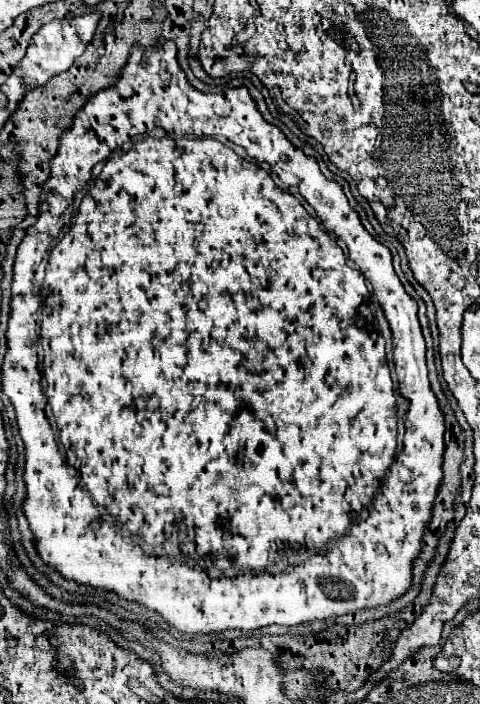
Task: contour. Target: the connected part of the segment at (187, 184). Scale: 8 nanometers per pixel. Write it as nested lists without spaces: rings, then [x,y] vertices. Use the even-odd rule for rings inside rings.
[[[164,41],[164,43],[162,43],[162,45],[160,45],[160,47],[156,47],[156,45],[154,45],[154,47],[152,47],[152,49],[142,49],[142,47],[140,47],[140,45],[134,45],[134,47],[132,47],[132,51],[130,51],[130,55],[128,55],[128,61],[126,61],[126,65],[124,65],[124,67],[122,67],[122,69],[120,69],[120,75],[118,75],[118,79],[116,79],[116,83],[112,83],[112,87],[106,87],[106,89],[102,89],[102,91],[98,91],[98,93],[96,93],[96,95],[90,95],[90,97],[88,97],[88,99],[86,99],[86,103],[84,103],[84,105],[82,105],[82,109],[78,109],[78,113],[76,113],[76,115],[74,115],[74,119],[72,119],[72,127],[68,127],[68,129],[64,129],[64,131],[62,131],[62,135],[60,135],[60,147],[58,147],[58,153],[56,153],[56,155],[54,155],[54,157],[52,157],[52,159],[50,159],[50,165],[48,165],[48,167],[50,167],[50,175],[48,175],[48,179],[46,179],[46,183],[44,183],[44,185],[42,185],[42,195],[44,195],[44,199],[42,199],[42,205],[44,205],[44,209],[46,209],[46,211],[40,211],[40,215],[38,215],[38,221],[36,221],[36,223],[34,223],[34,225],[32,225],[32,227],[28,227],[28,229],[26,229],[26,231],[24,231],[24,239],[22,239],[22,241],[20,241],[20,245],[18,245],[18,249],[16,249],[16,259],[14,259],[14,271],[12,271],[12,299],[10,299],[10,319],[8,319],[8,331],[6,331],[6,345],[8,345],[8,349],[6,349],[6,355],[4,355],[4,363],[2,363],[2,393],[4,393],[4,395],[8,395],[8,399],[10,399],[10,401],[12,401],[12,405],[14,405],[14,411],[16,411],[16,421],[20,421],[20,427],[22,427],[22,433],[20,433],[20,437],[22,437],[22,441],[24,441],[24,449],[26,449],[26,461],[24,461],[24,483],[26,483],[26,497],[24,497],[24,501],[22,501],[22,511],[24,511],[24,515],[26,515],[26,519],[28,519],[28,525],[30,525],[30,531],[32,531],[32,535],[34,535],[34,547],[36,547],[36,551],[38,551],[38,555],[40,555],[40,559],[42,559],[42,561],[44,561],[44,563],[46,563],[46,565],[48,565],[48,567],[50,567],[50,569],[52,569],[52,571],[56,571],[56,573],[60,573],[60,575],[62,575],[62,577],[64,577],[64,579],[68,579],[68,581],[74,581],[74,583],[78,583],[78,585],[82,585],[82,587],[94,587],[94,589],[104,589],[104,591],[112,591],[112,593],[116,593],[116,595],[120,595],[120,597],[124,597],[124,599],[128,599],[128,601],[132,601],[132,603],[138,603],[138,605],[144,605],[144,607],[148,607],[148,609],[150,609],[150,611],[156,611],[156,613],[158,613],[158,615],[160,615],[160,617],[162,617],[162,619],[164,619],[164,621],[166,621],[166,623],[168,623],[168,625],[170,625],[170,627],[174,627],[174,629],[178,629],[178,631],[180,631],[180,633],[184,633],[184,635],[196,635],[196,633],[222,633],[222,631],[228,631],[228,629],[240,629],[240,631],[254,631],[254,629],[260,629],[260,627],[268,627],[268,625],[286,625],[286,627],[292,627],[292,625],[302,625],[302,623],[312,623],[312,621],[324,621],[324,619],[332,619],[332,617],[342,617],[342,615],[348,615],[348,613],[358,613],[358,611],[364,611],[364,609],[374,609],[374,607],[380,607],[380,605],[388,605],[388,603],[392,603],[392,601],[394,601],[394,599],[398,599],[398,597],[402,597],[402,595],[404,595],[404,593],[406,593],[406,591],[408,591],[408,589],[410,589],[410,585],[412,585],[412,567],[414,567],[414,561],[416,561],[416,559],[418,559],[418,557],[420,557],[420,551],[422,551],[422,537],[424,537],[424,529],[426,529],[426,525],[428,525],[428,521],[430,521],[430,519],[432,519],[432,505],[434,505],[434,499],[436,499],[436,495],[438,495],[438,487],[440,487],[440,485],[442,485],[442,461],[444,461],[444,451],[446,451],[446,445],[444,445],[444,413],[442,413],[442,409],[440,409],[440,403],[438,403],[438,399],[436,399],[436,395],[434,395],[434,391],[432,391],[432,387],[430,387],[430,381],[428,381],[428,369],[426,369],[426,343],[424,343],[424,335],[422,335],[422,327],[420,327],[420,321],[418,321],[418,303],[416,303],[416,301],[414,301],[414,299],[412,299],[412,297],[410,297],[410,295],[408,295],[408,293],[406,293],[406,291],[404,291],[404,285],[402,285],[402,283],[400,283],[400,279],[398,279],[398,277],[396,277],[396,273],[394,273],[394,267],[392,267],[392,253],[390,253],[390,249],[388,249],[388,247],[384,247],[384,245],[382,245],[382,243],[378,243],[378,241],[376,241],[376,239],[374,239],[374,237],[372,237],[372,235],[370,235],[370,233],[368,233],[368,231],[366,231],[366,229],[364,229],[364,225],[362,225],[362,223],[360,223],[360,217],[358,217],[358,213],[356,213],[356,211],[354,211],[354,209],[352,209],[352,207],[350,207],[350,203],[348,203],[348,199],[346,199],[346,195],[344,195],[344,191],[342,191],[342,187],[340,187],[340,185],[338,185],[338,183],[336,183],[336,181],[330,181],[330,179],[326,179],[326,177],[324,177],[324,175],[322,175],[322,171],[320,171],[320,167],[318,167],[318,163],[316,163],[316,159],[314,159],[314,157],[308,157],[308,155],[304,155],[304,153],[302,153],[302,151],[300,151],[300,149],[296,149],[296,147],[294,147],[294,145],[292,145],[292,143],[290,143],[290,141],[288,141],[288,139],[286,139],[286,135],[284,135],[284,133],[282,133],[282,131],[280,131],[280,129],[278,129],[278,127],[274,127],[274,125],[270,125],[270,123],[268,123],[268,121],[266,121],[266,119],[264,119],[264,117],[262,117],[262,115],[260,115],[260,111],[258,111],[258,107],[256,107],[256,103],[254,103],[254,99],[252,99],[252,97],[250,97],[250,93],[248,93],[248,89],[246,89],[246,87],[244,87],[244,85],[242,85],[242,87],[234,87],[234,89],[224,89],[224,91],[220,91],[220,93],[216,93],[216,95],[210,95],[210,93],[202,93],[202,91],[198,91],[198,89],[194,89],[194,87],[192,87],[192,85],[190,85],[190,83],[188,83],[188,79],[186,79],[186,73],[184,73],[184,69],[182,69],[182,67],[180,67],[180,63],[178,63],[178,59],[176,59],[176,57],[178,57],[178,47],[176,47],[176,43],[174,43],[174,41]],[[156,127],[162,127],[162,129],[166,129],[166,131],[174,131],[174,133],[190,133],[190,135],[196,135],[196,137],[188,137],[188,135],[184,135],[184,137],[172,137],[172,135],[164,135],[164,137],[162,137],[162,139],[158,139],[158,137],[150,137],[150,135],[144,135],[144,133],[148,133],[148,131],[152,131],[152,129],[156,129]],[[202,135],[226,135],[226,137],[228,137],[228,141],[232,141],[232,143],[236,143],[236,145],[242,145],[242,147],[244,147],[244,149],[246,149],[246,153],[248,153],[248,156],[247,156],[247,155],[246,155],[246,157],[245,157],[245,158],[244,158],[244,157],[240,157],[240,155],[236,155],[236,153],[234,153],[234,149],[230,149],[230,147],[228,147],[228,145],[224,145],[224,143],[220,143],[220,141],[218,141],[218,139],[214,139],[214,137],[202,137]],[[130,143],[132,143],[132,147],[130,147],[130,149],[128,149],[128,151],[120,151],[120,149],[124,149],[124,147],[126,147],[126,145],[130,145]],[[102,159],[106,159],[106,163],[104,163],[104,169],[102,169],[102,173],[100,173],[100,177],[98,177],[98,179],[94,179],[94,183],[92,183],[92,187],[90,187],[90,189],[88,189],[88,193],[86,193],[86,195],[84,195],[84,197],[82,197],[82,203],[80,203],[80,207],[78,207],[78,215],[76,215],[76,219],[74,219],[74,223],[72,223],[72,225],[70,225],[70,229],[68,229],[68,233],[64,233],[64,237],[62,237],[62,239],[60,239],[60,241],[58,241],[58,243],[56,243],[56,245],[54,245],[54,247],[52,247],[52,249],[50,249],[50,245],[52,245],[52,241],[56,241],[56,239],[58,239],[58,235],[60,235],[60,231],[62,231],[62,227],[64,227],[64,225],[66,225],[66,221],[64,221],[64,219],[62,219],[62,217],[64,217],[64,211],[66,211],[66,209],[70,209],[70,207],[72,207],[72,201],[74,201],[74,195],[76,195],[76,193],[78,193],[78,191],[80,191],[80,189],[82,189],[82,187],[84,187],[84,185],[86,185],[86,183],[90,183],[90,171],[92,171],[92,167],[94,167],[94,165],[96,165],[96,163],[98,163],[98,161],[102,161]],[[347,247],[348,247],[348,256],[347,256],[347,257],[346,257],[346,256],[345,256],[345,255],[344,255],[344,251],[342,251],[342,248],[347,248]],[[46,249],[50,249],[50,257],[48,257],[48,265],[46,265],[46,277],[44,277],[44,283],[42,283],[42,291],[40,291],[40,297],[42,297],[42,301],[38,301],[38,285],[40,285],[40,279],[36,279],[36,271],[38,271],[38,267],[40,267],[40,263],[42,263],[42,259],[44,259],[44,257],[46,257]],[[374,301],[375,301],[375,302],[377,302],[377,303],[380,303],[380,305],[382,305],[382,309],[384,309],[384,315],[386,315],[386,319],[388,319],[388,323],[390,323],[390,329],[392,329],[392,339],[394,339],[394,365],[396,365],[396,373],[398,373],[398,393],[400,393],[400,395],[402,395],[402,397],[406,397],[406,399],[408,399],[408,401],[410,401],[410,407],[408,407],[408,411],[406,411],[406,415],[404,415],[404,423],[406,423],[406,435],[404,435],[404,449],[402,449],[402,453],[398,453],[398,457],[396,457],[396,425],[398,425],[398,409],[396,409],[396,393],[394,393],[394,383],[392,383],[392,377],[390,377],[390,367],[388,367],[388,359],[386,359],[386,341],[384,341],[384,337],[382,337],[382,335],[380,335],[380,331],[378,331],[378,329],[376,329],[376,321],[378,321],[378,319],[376,319],[376,304],[377,304],[377,303],[375,303],[375,302],[374,302]],[[40,305],[42,305],[42,323],[40,323],[40,345],[42,345],[42,375],[44,375],[44,379],[46,379],[46,395],[44,395],[44,393],[42,393],[42,385],[40,385],[40,369],[38,369],[38,357],[36,357],[36,347],[34,347],[34,345],[36,345],[36,341],[38,341],[38,333],[36,333],[36,313],[38,313],[38,309],[40,309]],[[46,397],[48,397],[48,403],[50,403],[50,407],[52,407],[52,415],[54,415],[54,419],[56,419],[56,427],[58,427],[58,437],[60,437],[60,443],[62,443],[62,447],[64,447],[64,451],[66,451],[66,459],[68,459],[68,465],[70,465],[70,467],[74,467],[74,469],[76,469],[76,471],[78,471],[78,475],[80,475],[80,479],[82,479],[82,483],[84,483],[84,485],[86,485],[86,489],[88,489],[88,493],[90,493],[90,495],[88,495],[88,493],[86,493],[86,491],[84,491],[84,489],[82,489],[82,485],[80,485],[80,481],[78,481],[78,479],[76,479],[76,477],[70,477],[70,475],[68,475],[68,473],[66,473],[66,471],[64,471],[64,461],[62,461],[62,455],[60,455],[60,451],[58,451],[58,445],[56,445],[56,435],[54,435],[54,431],[52,431],[52,427],[50,427],[50,423],[48,423],[48,417],[46,417],[46,413],[44,413],[44,407],[46,407]],[[380,483],[382,483],[382,495],[376,495],[376,491],[378,491],[378,489],[380,489]],[[366,507],[368,507],[368,511],[370,511],[370,517],[366,517],[366,519],[362,519],[362,521],[358,521],[358,523],[356,523],[356,519],[358,519],[358,515],[360,515],[360,513],[362,513],[362,509],[366,509]]]

